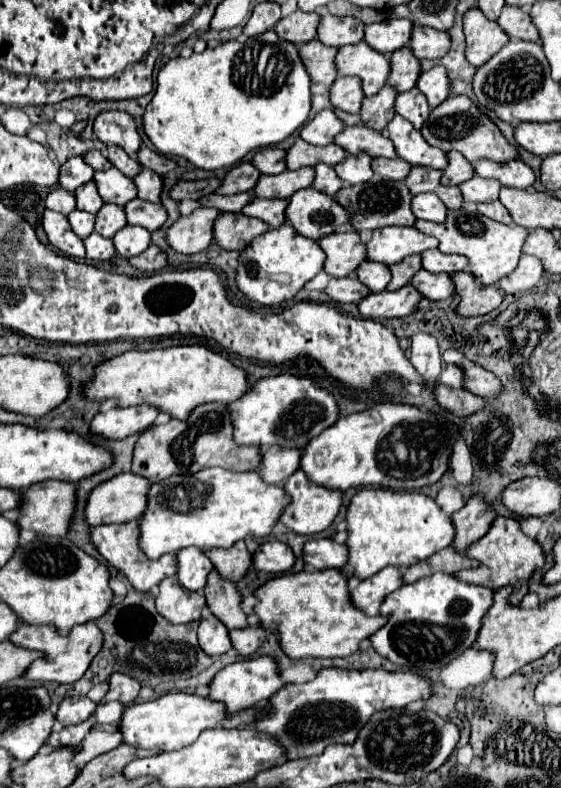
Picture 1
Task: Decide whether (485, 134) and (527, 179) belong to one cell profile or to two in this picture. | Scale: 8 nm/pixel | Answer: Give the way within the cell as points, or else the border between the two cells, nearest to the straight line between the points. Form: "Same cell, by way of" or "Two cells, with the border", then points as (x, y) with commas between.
Two cells, with the border (473, 164), (478, 159), (481, 158), (489, 159), (490, 161), (495, 161), (496, 163), (507, 163), (508, 161), (517, 159)

